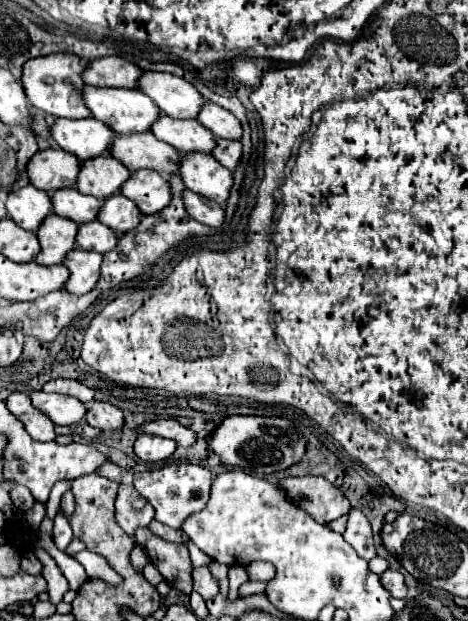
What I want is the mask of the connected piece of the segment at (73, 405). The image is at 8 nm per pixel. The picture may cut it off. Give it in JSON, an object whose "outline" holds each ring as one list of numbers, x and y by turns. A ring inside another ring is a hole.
{"outline":[[34,391,30,397,32,397,32,403,40,411,44,411,52,419,52,423,56,423,56,425,78,423,88,411,88,407,82,401,78,401,76,397,68,397,68,395]]}

